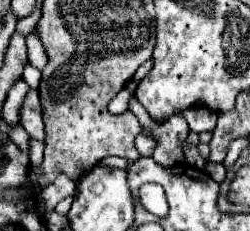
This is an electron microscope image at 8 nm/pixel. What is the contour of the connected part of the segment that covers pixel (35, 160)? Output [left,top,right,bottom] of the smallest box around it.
[29,139,43,169]

